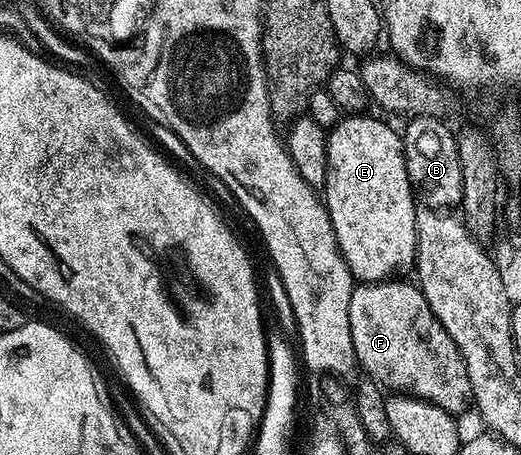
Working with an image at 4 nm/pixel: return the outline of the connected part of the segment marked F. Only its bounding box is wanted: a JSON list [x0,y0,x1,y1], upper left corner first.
[349,280,471,416]

